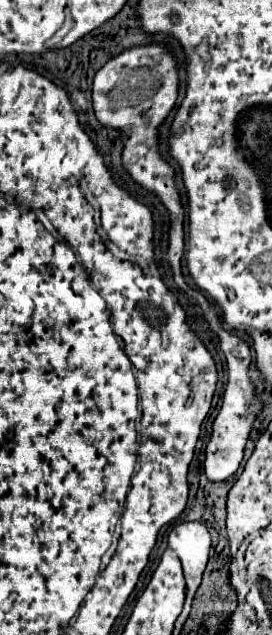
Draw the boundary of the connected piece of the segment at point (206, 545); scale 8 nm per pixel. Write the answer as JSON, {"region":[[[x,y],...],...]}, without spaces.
{"region":[[[183,522],[175,526],[169,534],[169,548],[177,552],[183,564],[185,580],[187,580],[187,606],[191,598],[195,596],[203,570],[209,560],[209,548],[211,548],[211,538],[207,528],[201,522]]]}

